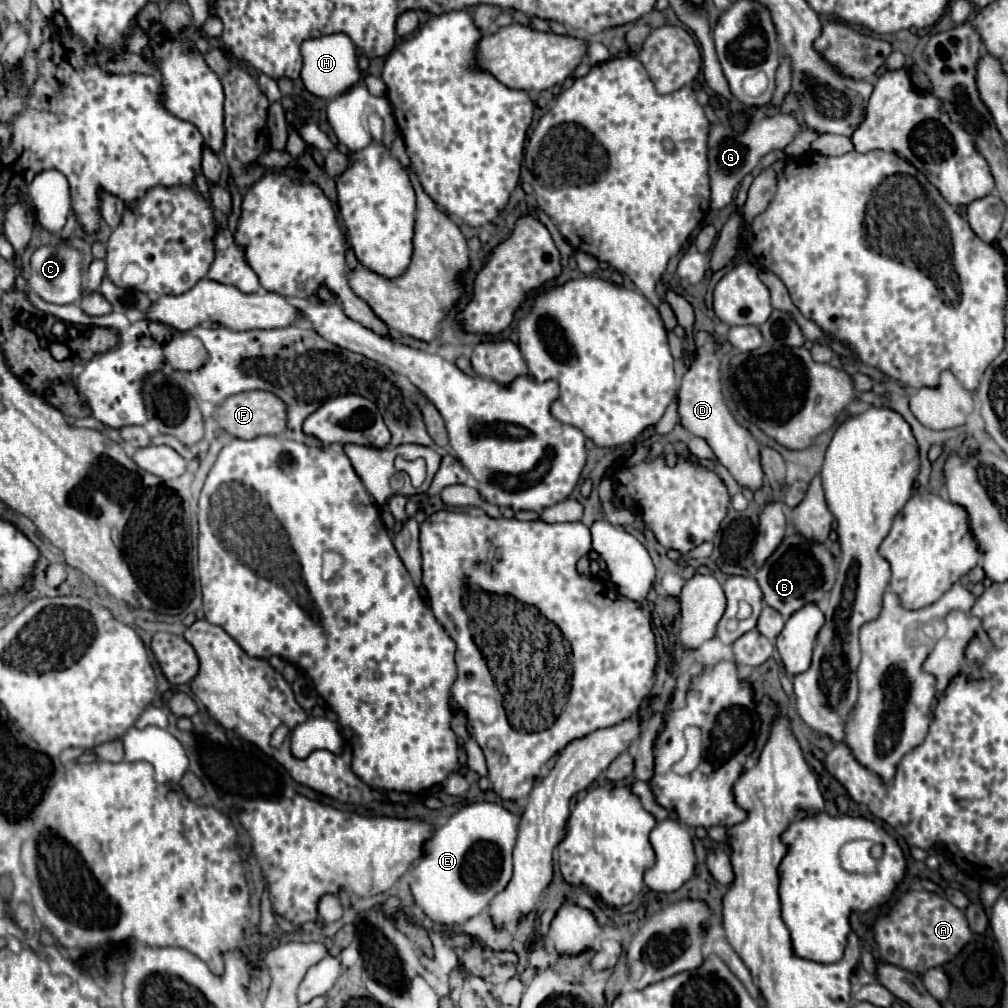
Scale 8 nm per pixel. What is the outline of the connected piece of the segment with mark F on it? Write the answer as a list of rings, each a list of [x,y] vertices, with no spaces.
[[[246,391],[228,397],[216,411],[224,433],[240,439],[254,439],[258,435],[280,435],[286,429],[286,405],[280,397],[266,391]]]

